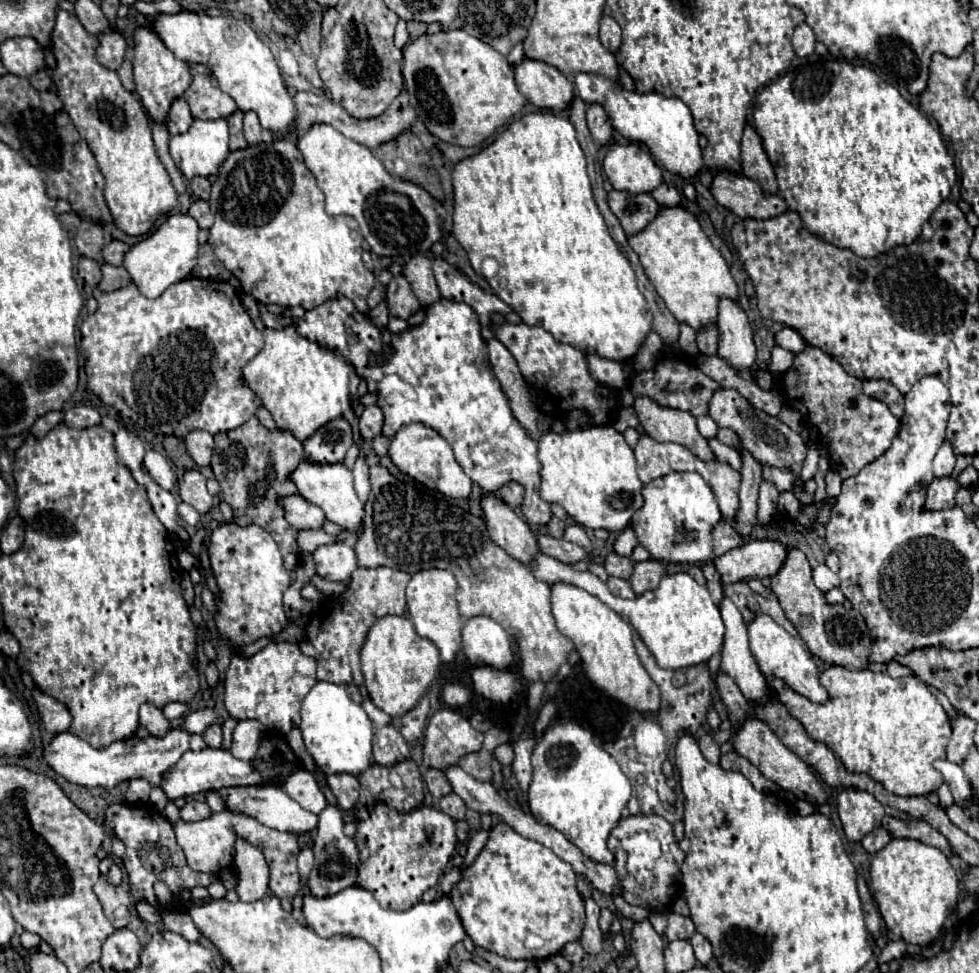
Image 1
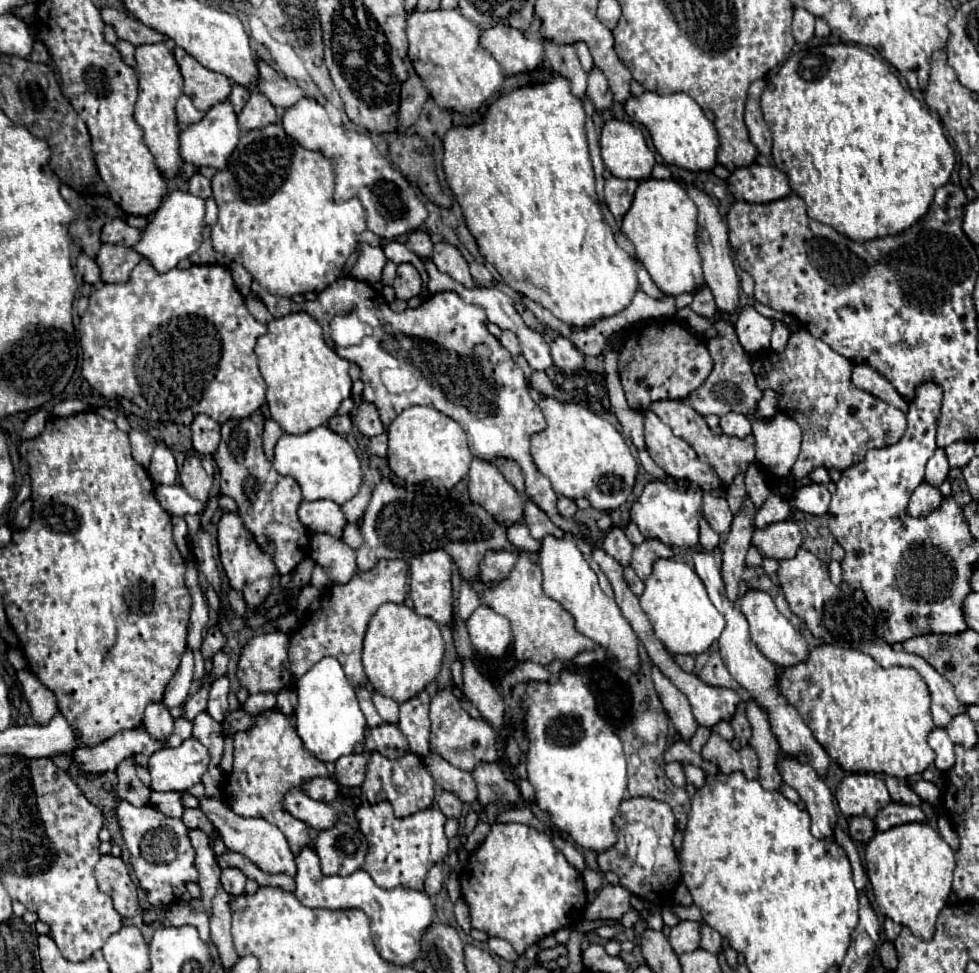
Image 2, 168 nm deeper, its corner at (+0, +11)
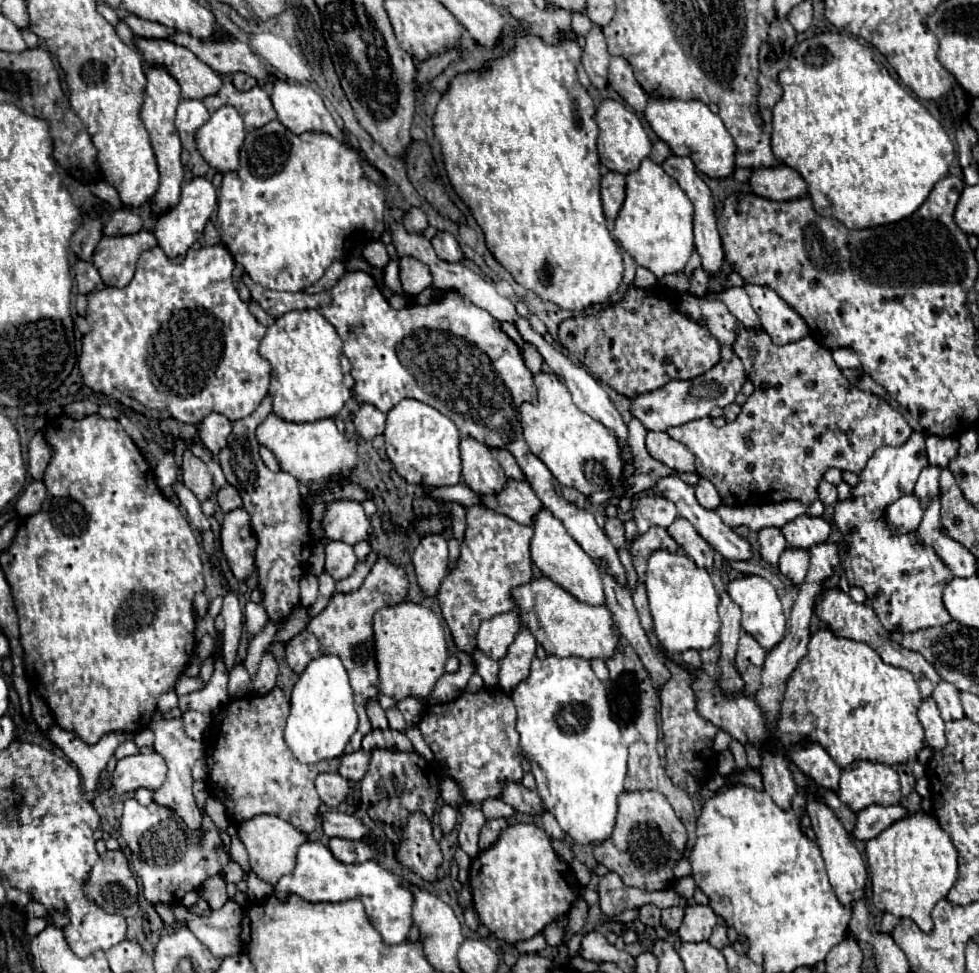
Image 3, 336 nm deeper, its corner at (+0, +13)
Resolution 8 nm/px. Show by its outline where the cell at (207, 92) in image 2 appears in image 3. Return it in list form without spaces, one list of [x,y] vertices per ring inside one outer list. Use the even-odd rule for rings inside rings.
[[[133,37],[133,43],[137,51],[141,51],[143,63],[149,65],[159,65],[163,67],[179,85],[181,85],[181,97],[183,99],[203,99],[207,95],[215,95],[221,89],[221,77],[205,65],[201,59],[197,59],[189,49],[169,43],[167,39],[145,39],[145,37]]]

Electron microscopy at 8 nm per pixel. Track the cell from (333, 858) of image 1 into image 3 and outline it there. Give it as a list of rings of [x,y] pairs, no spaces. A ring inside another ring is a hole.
[[[331,839],[329,849],[333,851],[335,859],[341,859],[341,863],[365,863],[373,859],[373,851],[367,843],[361,841],[347,841],[347,839]]]

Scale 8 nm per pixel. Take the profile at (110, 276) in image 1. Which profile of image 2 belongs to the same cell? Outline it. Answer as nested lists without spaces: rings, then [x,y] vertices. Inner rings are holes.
[[[103,245],[95,261],[101,267],[101,279],[105,283],[125,283],[141,257],[137,257],[131,247],[125,249],[121,245]]]

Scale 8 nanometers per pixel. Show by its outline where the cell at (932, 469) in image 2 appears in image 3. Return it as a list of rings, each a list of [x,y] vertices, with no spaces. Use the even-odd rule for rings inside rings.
[[[925,467],[915,483],[915,489],[913,489],[913,495],[925,505],[929,507],[931,499],[935,499],[939,495],[939,467]]]

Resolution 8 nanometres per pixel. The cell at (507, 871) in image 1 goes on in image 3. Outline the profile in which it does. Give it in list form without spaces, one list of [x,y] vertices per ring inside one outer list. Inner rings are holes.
[[[531,823],[511,825],[491,849],[477,855],[471,863],[469,887],[479,921],[507,943],[531,939],[545,925],[565,915],[579,897],[579,883],[569,871],[569,865],[555,855],[543,829]]]

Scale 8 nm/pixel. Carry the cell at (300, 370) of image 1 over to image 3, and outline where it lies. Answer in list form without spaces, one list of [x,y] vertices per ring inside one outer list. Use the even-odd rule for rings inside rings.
[[[291,311],[279,317],[261,341],[261,355],[271,363],[271,387],[273,395],[273,413],[281,419],[293,423],[311,423],[313,419],[335,417],[352,396],[351,390],[343,384],[343,373],[339,365],[343,341],[339,339],[335,327],[319,311]]]

